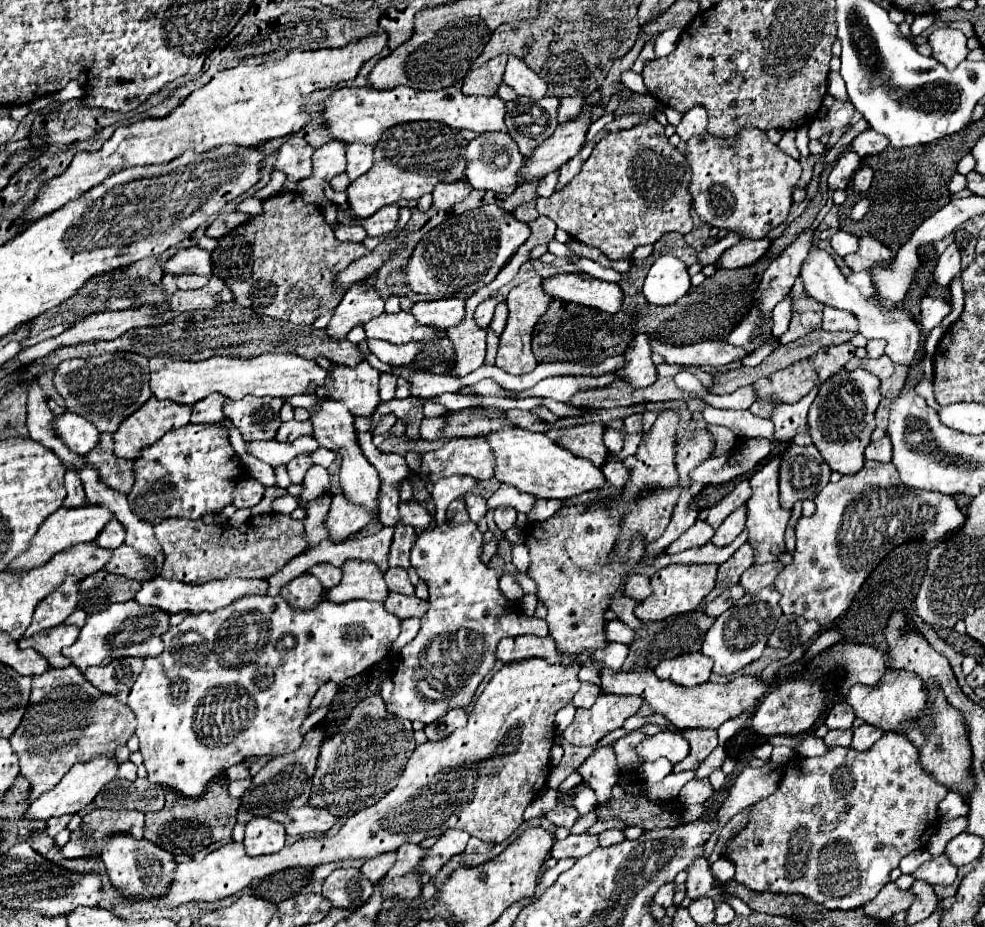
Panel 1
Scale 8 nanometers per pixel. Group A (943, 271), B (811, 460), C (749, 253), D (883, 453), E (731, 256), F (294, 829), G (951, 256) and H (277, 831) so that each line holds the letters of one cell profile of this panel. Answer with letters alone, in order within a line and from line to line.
A G
B
C E
D
F
H

